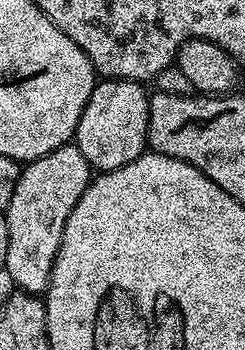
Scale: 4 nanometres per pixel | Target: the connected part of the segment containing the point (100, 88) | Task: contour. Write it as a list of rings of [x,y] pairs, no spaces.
[[[108,77],[102,78],[94,86],[91,97],[79,117],[75,136],[75,145],[83,153],[83,157],[87,157],[90,168],[96,169],[98,172],[119,169],[123,165],[135,161],[135,157],[139,157],[146,150],[149,137],[149,101],[151,95],[150,92],[145,92],[141,87],[144,86],[135,79],[110,79]]]

